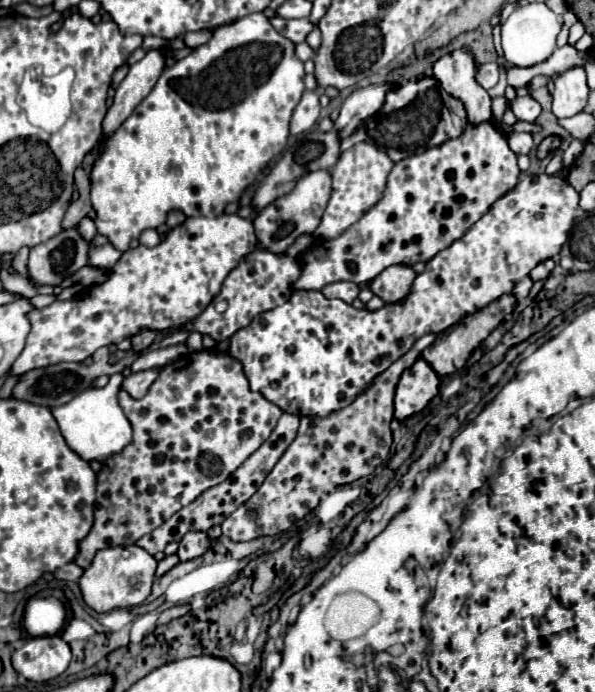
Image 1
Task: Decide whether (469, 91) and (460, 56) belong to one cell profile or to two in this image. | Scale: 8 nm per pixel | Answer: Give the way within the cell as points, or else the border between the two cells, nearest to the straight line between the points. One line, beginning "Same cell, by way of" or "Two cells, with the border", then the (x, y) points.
Same cell, by way of (462, 74)

